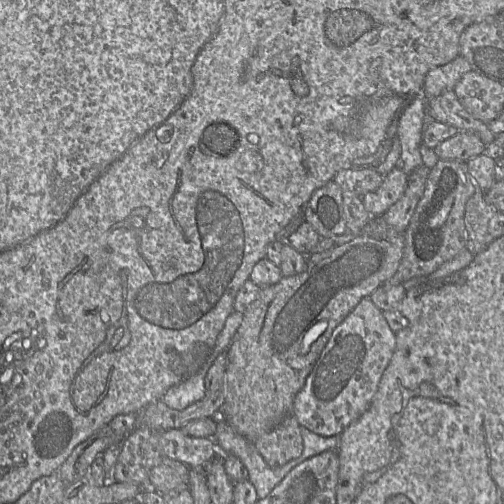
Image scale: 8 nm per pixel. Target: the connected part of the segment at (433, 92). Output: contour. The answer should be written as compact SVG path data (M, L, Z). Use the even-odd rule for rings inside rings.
M461 54L451 62L431 69L425 76L423 97L427 100L453 90L464 74L472 70L469 62Z

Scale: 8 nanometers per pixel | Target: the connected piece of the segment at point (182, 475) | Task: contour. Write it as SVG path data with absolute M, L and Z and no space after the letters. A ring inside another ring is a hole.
M168 456L153 467L149 474L151 488L161 495L189 488L189 467Z

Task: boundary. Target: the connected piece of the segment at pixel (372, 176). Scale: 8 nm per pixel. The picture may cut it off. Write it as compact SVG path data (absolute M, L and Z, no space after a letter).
M365 167L361 169L343 169L336 173L333 180L342 191L351 191L362 198L368 192L377 190L384 176L376 168Z

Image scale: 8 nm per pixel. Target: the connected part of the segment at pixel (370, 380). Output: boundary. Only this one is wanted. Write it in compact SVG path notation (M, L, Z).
M363 297L333 330L303 388L296 394L293 402L293 414L299 424L325 437L341 434L370 407L395 348L396 335L389 327L382 311L369 297Z

